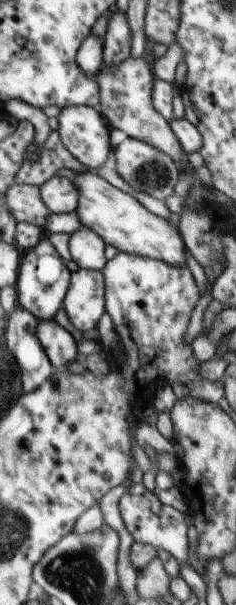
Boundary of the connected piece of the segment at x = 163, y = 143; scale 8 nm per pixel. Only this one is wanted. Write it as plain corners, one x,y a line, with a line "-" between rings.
130,56
122,63
110,67
103,66
95,76
100,94
100,112
106,117
111,128
117,128
128,137
145,141
167,153
173,159
179,173
186,169
195,170
187,159
188,153
182,149
179,139
172,131
170,122
155,110
152,90
156,77
143,57

